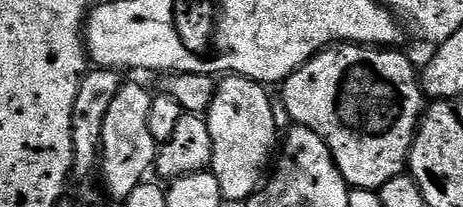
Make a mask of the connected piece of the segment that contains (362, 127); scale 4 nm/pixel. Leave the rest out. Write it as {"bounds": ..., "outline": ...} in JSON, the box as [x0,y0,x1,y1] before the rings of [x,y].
{"bounds":[280,43,427,191],"outline":[[[338,43],[328,49],[321,50],[320,53],[316,53],[303,68],[296,69],[280,86],[281,101],[285,104],[286,111],[289,112],[290,122],[315,131],[315,135],[319,135],[319,139],[323,139],[323,143],[327,143],[327,147],[333,156],[333,162],[335,162],[337,169],[343,175],[345,184],[355,189],[380,191],[391,179],[402,176],[409,164],[409,152],[413,146],[413,141],[417,137],[417,128],[421,124],[423,110],[427,105],[427,98],[421,87],[418,66],[413,66],[403,54],[397,52],[401,51],[393,47],[366,47],[364,45]]]}

